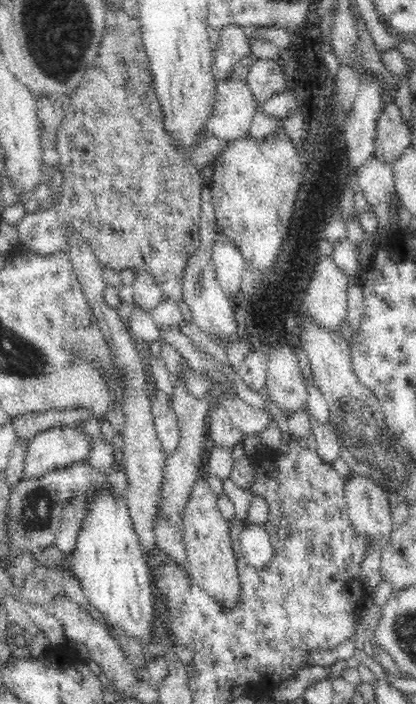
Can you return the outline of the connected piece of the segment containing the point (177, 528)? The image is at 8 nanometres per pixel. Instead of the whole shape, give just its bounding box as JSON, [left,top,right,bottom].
[154,372,215,574]

